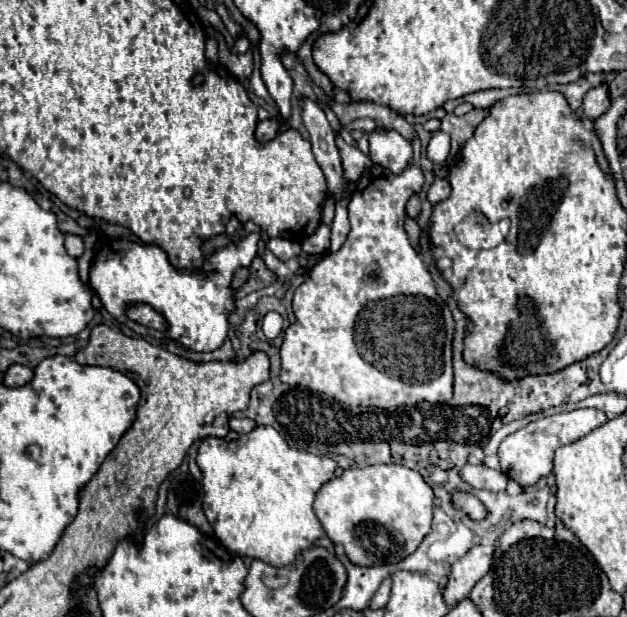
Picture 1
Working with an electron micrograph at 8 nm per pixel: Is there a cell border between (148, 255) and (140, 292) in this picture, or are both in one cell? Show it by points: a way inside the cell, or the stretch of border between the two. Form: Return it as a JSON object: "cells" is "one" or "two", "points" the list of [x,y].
{"cells":"one","points":[[142,292]]}

